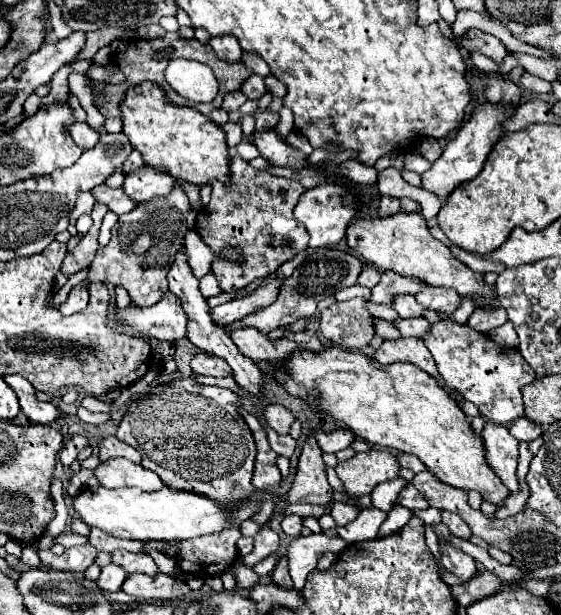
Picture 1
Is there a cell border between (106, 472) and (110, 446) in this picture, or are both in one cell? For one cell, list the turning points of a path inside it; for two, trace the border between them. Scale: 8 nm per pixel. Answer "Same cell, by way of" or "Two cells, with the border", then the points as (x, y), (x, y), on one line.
Two cells, with the border (101, 462), (105, 462), (109, 459), (114, 458), (125, 458), (128, 459), (130, 462), (140, 464)

